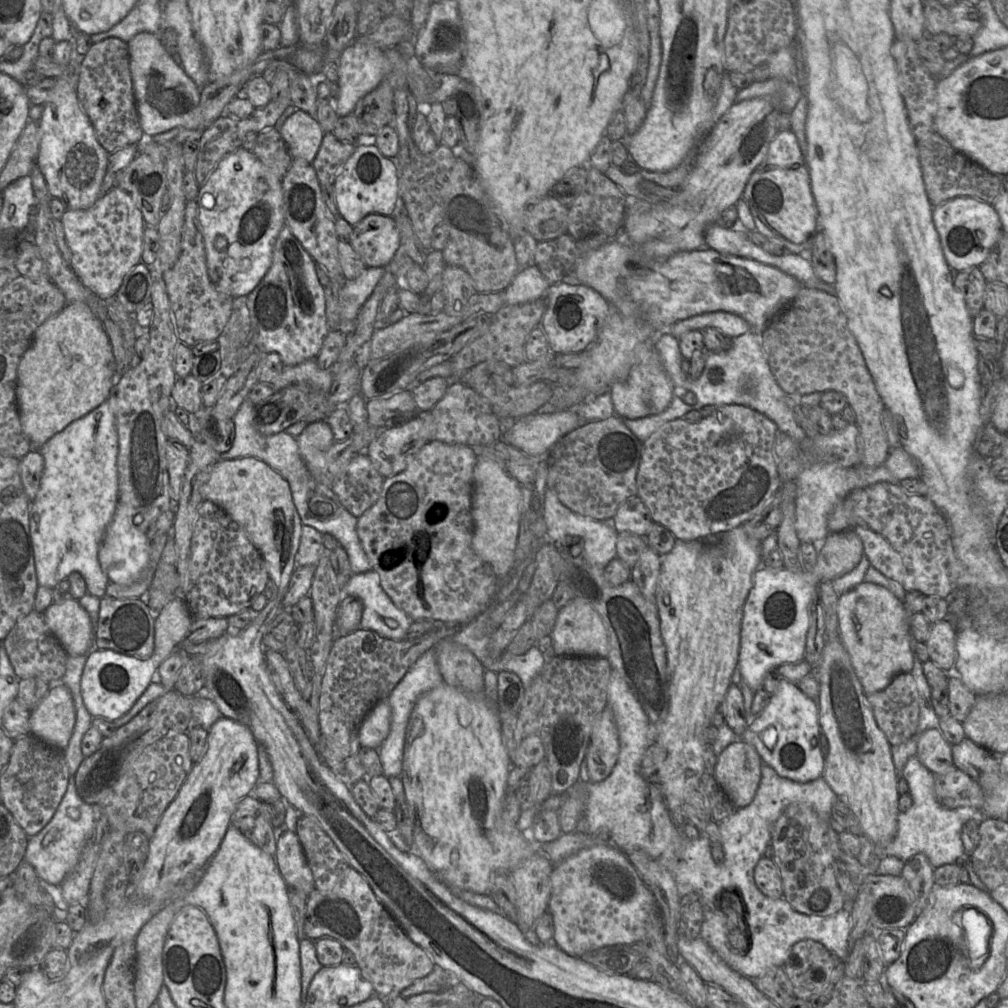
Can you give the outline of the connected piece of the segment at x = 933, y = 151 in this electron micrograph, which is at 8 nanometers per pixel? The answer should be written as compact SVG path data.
M937 132L927 133L916 141L922 178L929 201L937 206L957 196L970 196L993 203L999 194L1001 177L989 172L964 153L955 149Z

